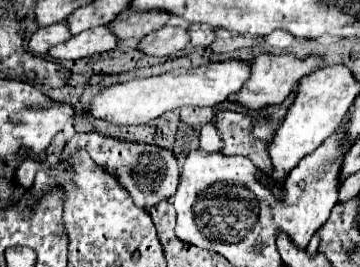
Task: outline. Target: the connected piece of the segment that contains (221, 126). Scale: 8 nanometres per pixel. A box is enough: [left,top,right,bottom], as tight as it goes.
[214,109,282,173]

